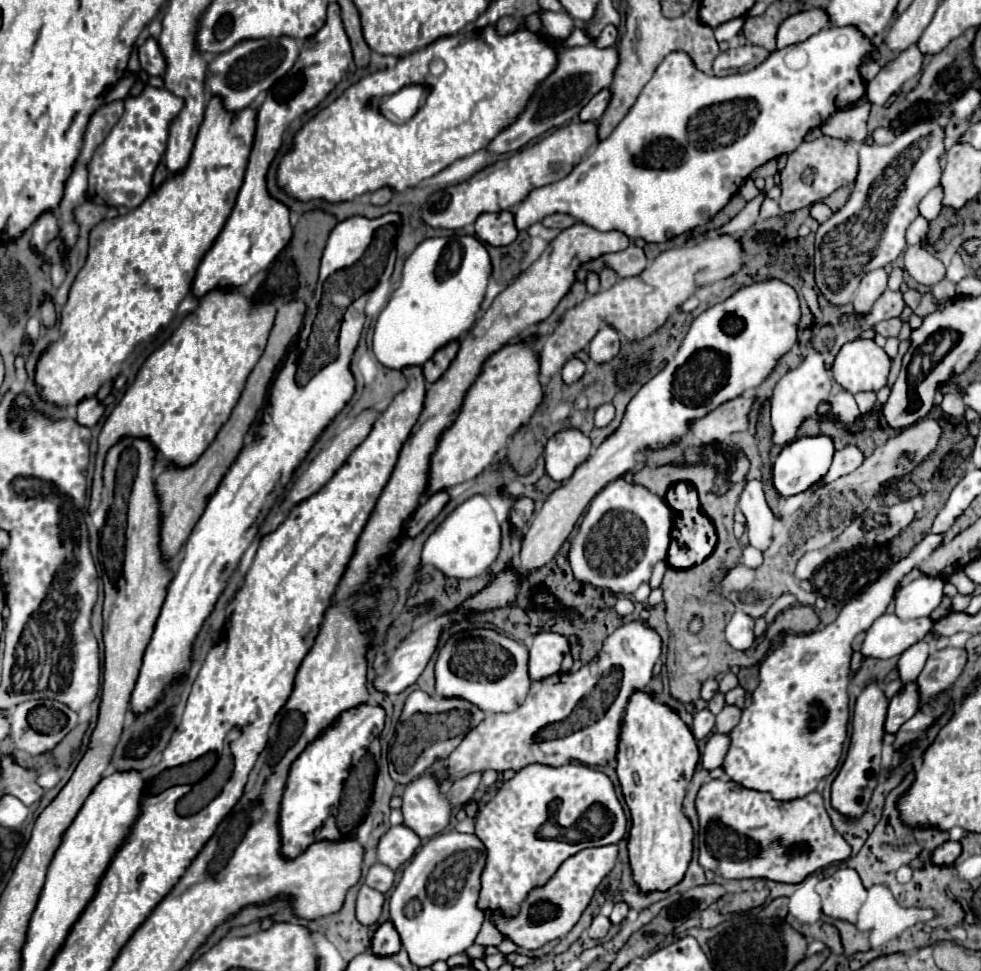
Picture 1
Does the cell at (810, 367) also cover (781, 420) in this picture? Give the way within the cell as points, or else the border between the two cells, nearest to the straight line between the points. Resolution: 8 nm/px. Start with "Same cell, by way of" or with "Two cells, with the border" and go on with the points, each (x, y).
Same cell, by way of (789, 394)

